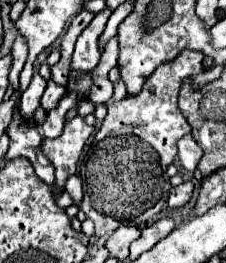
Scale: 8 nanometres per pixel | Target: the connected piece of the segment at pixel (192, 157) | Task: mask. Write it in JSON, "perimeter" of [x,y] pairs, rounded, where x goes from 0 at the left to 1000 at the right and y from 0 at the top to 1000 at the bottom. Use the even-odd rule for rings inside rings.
{"perimeter":[[[850,513],[805,521],[788,536],[788,605],[796,605],[796,620],[805,620],[805,635],[823,650],[858,650],[876,612],[885,612],[885,597],[894,597],[894,567],[876,559],[876,544],[858,536]]]}

